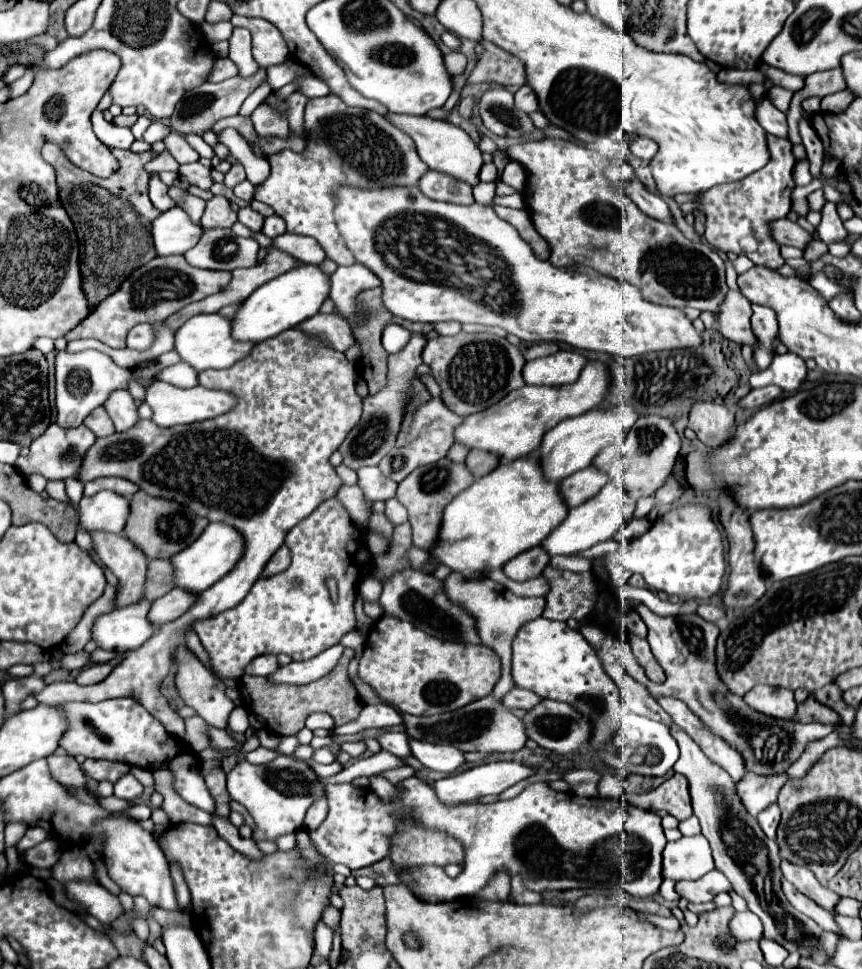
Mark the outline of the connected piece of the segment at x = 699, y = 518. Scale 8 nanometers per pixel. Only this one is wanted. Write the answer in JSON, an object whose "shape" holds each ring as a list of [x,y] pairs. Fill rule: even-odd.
{"shape":[[[686,504],[656,518],[646,534],[628,544],[622,564],[640,574],[646,584],[668,596],[712,598],[724,590],[724,544],[712,510],[702,504]],[[648,566],[646,572],[640,572]]]}

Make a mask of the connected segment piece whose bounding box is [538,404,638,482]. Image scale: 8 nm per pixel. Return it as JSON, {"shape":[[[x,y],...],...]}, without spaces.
{"shape":[[[618,404],[612,408],[592,408],[580,416],[566,418],[558,426],[554,426],[542,440],[542,446],[538,450],[538,458],[542,462],[544,474],[548,480],[560,482],[574,474],[576,470],[588,468],[594,460],[594,456],[606,448],[608,444],[622,440],[628,436],[630,428],[638,420],[638,412],[628,404]]]}

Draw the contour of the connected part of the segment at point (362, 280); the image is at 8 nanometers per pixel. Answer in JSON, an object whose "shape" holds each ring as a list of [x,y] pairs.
{"shape":[[[352,264],[352,266],[340,266],[332,276],[332,292],[330,298],[336,304],[348,320],[356,320],[356,292],[368,290],[380,286],[380,280],[368,272],[362,264]]]}

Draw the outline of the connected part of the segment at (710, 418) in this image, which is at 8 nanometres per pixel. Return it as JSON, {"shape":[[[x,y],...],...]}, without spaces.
{"shape":[[[702,402],[694,404],[690,412],[690,428],[698,434],[698,440],[710,448],[718,448],[730,440],[734,426],[734,412],[726,406]]]}

